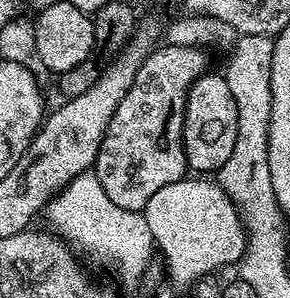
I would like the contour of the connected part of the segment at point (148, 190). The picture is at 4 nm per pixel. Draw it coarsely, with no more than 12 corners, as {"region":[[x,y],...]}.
{"region":[[202,49],[141,63],[97,151],[96,179],[140,212],[188,176],[185,103]]}

